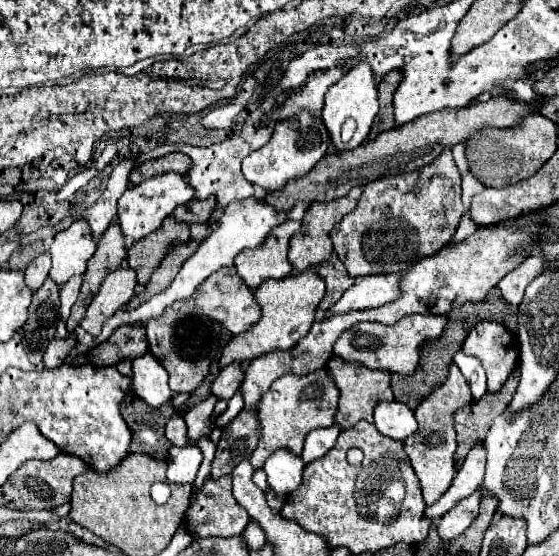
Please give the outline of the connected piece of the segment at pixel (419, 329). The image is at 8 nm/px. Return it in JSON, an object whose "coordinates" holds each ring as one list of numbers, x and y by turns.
{"coordinates":[[416,314,402,318,400,322,392,326,384,326,378,322,362,322,346,330,334,344,334,354,346,362,362,364,370,370,384,370,390,374,410,376,414,374,418,362,420,362,420,348,428,342,434,342,440,338,444,326,448,322,448,316,436,316,436,314]]}

